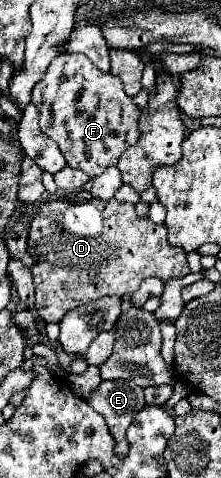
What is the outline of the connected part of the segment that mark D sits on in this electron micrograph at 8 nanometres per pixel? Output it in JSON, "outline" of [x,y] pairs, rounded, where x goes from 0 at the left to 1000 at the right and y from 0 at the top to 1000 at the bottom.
{"outline":[[[222,418],[186,427],[131,473],[122,527],[149,540],[149,594],[158,594],[158,649],[195,674],[276,674],[294,653],[394,636],[466,619],[602,615],[638,586],[665,577],[719,577],[756,590],[783,577],[855,573],[846,540],[828,519],[792,519],[756,506],[747,469],[692,469],[683,460],[629,456],[602,427],[548,427],[538,418]]]}

